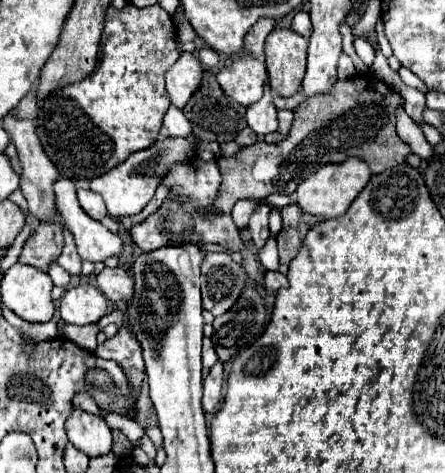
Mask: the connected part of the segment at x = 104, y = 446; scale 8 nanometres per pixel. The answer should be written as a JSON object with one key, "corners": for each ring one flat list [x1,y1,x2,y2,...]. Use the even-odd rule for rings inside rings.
{"corners":[[75,407,65,421,65,433,69,441,81,449,87,457,105,455,111,451,113,437,109,425,103,421,103,417,85,413,83,409]]}

